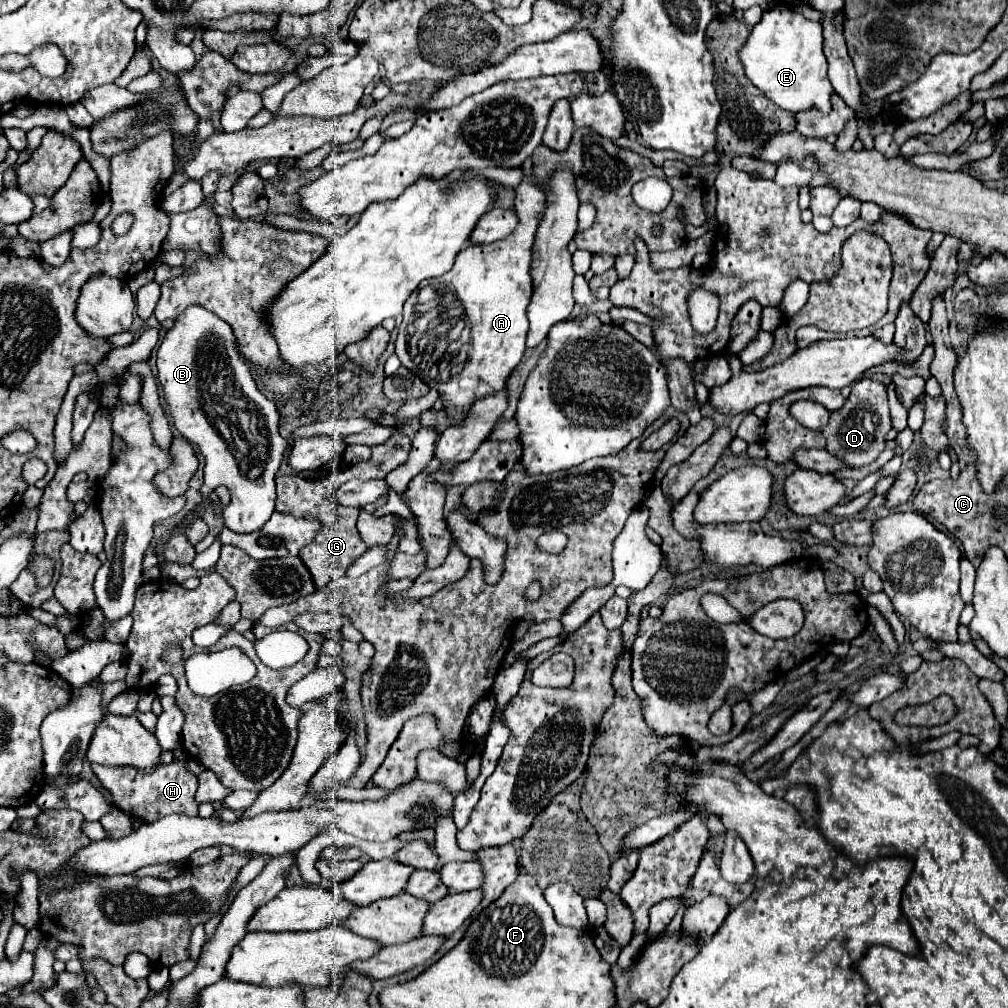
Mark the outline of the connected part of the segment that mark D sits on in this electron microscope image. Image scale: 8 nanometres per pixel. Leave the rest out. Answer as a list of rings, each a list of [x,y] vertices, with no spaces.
[[[860,381],[852,389],[844,407],[830,415],[828,427],[824,427],[826,449],[836,457],[844,459],[850,467],[860,467],[872,463],[884,451],[886,433],[890,429],[892,429],[892,419],[890,419],[886,385],[882,381]]]

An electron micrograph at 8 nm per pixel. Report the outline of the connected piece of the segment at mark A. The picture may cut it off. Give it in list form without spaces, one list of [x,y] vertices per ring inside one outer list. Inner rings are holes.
[[[526,177],[515,192],[514,210],[516,211],[517,205],[519,219],[516,233],[488,245],[468,245],[458,253],[452,269],[444,273],[444,277],[422,281],[420,289],[416,289],[416,293],[412,293],[404,305],[404,321],[396,343],[396,355],[406,369],[428,381],[430,387],[436,387],[450,409],[458,409],[448,413],[462,415],[474,399],[504,389],[506,379],[520,363],[526,349],[526,309],[534,291],[530,275],[534,233],[546,197],[542,191],[538,191],[538,187],[530,185]],[[418,307],[420,331],[418,327],[412,331],[412,323],[418,317]],[[456,327],[462,331],[454,331]],[[418,333],[420,343],[416,341]],[[462,377],[478,379],[480,385],[474,391],[462,391],[458,387],[458,381]]]

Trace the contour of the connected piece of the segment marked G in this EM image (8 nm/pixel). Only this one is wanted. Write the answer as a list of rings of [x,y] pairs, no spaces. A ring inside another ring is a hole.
[[[338,473],[318,479],[318,481],[308,481],[300,475],[282,475],[275,478],[276,483],[276,511],[280,513],[292,513],[292,515],[314,515],[320,519],[322,527],[316,533],[312,545],[304,547],[300,551],[300,559],[308,567],[316,589],[324,589],[332,579],[340,579],[348,571],[348,565],[362,555],[368,547],[360,533],[356,531],[356,519],[358,519],[358,509],[356,507],[340,507],[334,501],[334,491],[340,487],[342,479],[338,479]]]

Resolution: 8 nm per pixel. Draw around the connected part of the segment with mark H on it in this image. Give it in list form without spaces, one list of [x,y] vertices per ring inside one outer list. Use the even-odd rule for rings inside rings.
[[[172,761],[170,765],[160,765],[160,769],[156,769],[150,775],[134,767],[108,769],[96,763],[92,765],[92,771],[98,777],[98,781],[104,785],[104,789],[110,791],[112,805],[116,805],[120,811],[128,813],[136,821],[154,823],[160,817],[166,817],[170,813],[182,813],[190,817],[198,815],[198,803],[194,801],[198,783],[196,783],[196,777],[186,771],[184,761]]]

